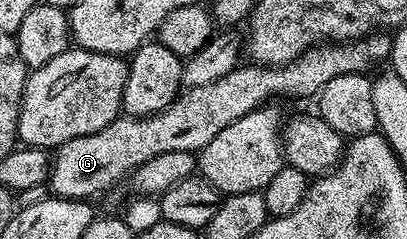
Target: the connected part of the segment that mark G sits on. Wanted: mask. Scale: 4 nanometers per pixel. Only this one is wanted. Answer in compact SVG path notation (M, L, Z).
M379 30L371 35L363 36L361 40L349 42L330 42L325 46L315 46L302 56L297 56L292 62L282 64L278 68L269 66L239 66L233 68L224 78L216 78L216 82L208 82L205 86L187 88L177 96L162 112L151 116L119 115L118 119L108 122L104 130L96 130L96 134L84 134L80 138L72 138L67 144L61 145L53 153L50 165L50 179L48 188L53 195L62 196L66 200L89 201L90 196L98 196L101 192L109 190L113 184L118 184L122 179L138 171L144 162L156 158L156 154L168 154L168 150L184 150L195 154L202 151L224 126L232 126L236 118L244 118L244 114L257 112L273 96L310 96L317 97L332 78L340 74L369 73L369 68L374 68L378 63L389 61L391 37L385 31Z

